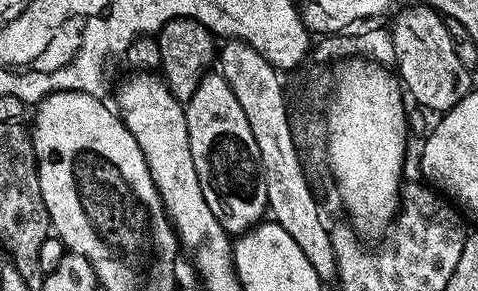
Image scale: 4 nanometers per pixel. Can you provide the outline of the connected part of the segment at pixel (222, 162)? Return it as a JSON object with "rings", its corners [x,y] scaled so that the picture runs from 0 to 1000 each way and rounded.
{"rings":[[[462,254],[425,261],[410,296],[410,323],[387,347],[385,368],[393,419],[393,502],[402,502],[402,557],[410,557],[427,694],[435,694],[444,735],[452,735],[473,797],[521,797],[559,739],[561,711],[536,478],[527,467],[510,378]]]}

